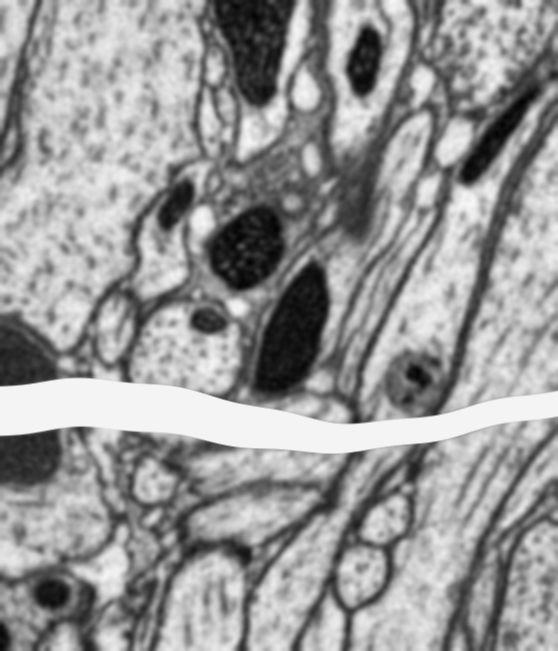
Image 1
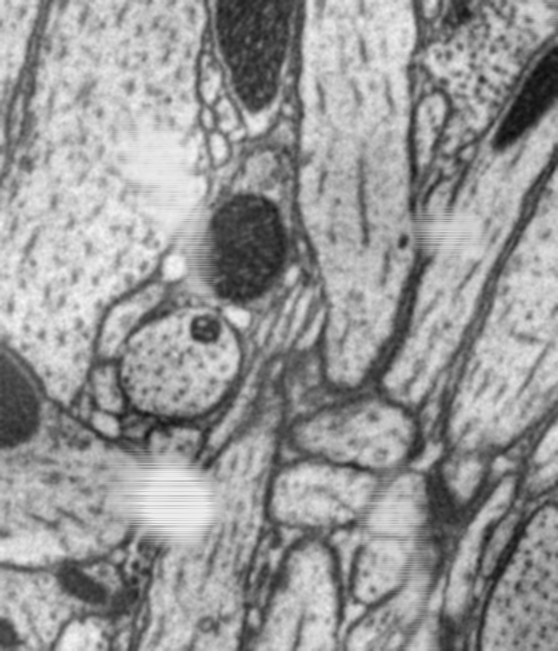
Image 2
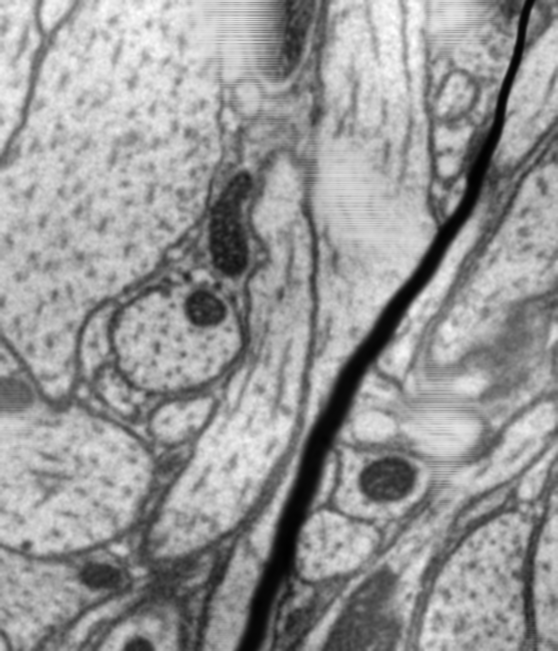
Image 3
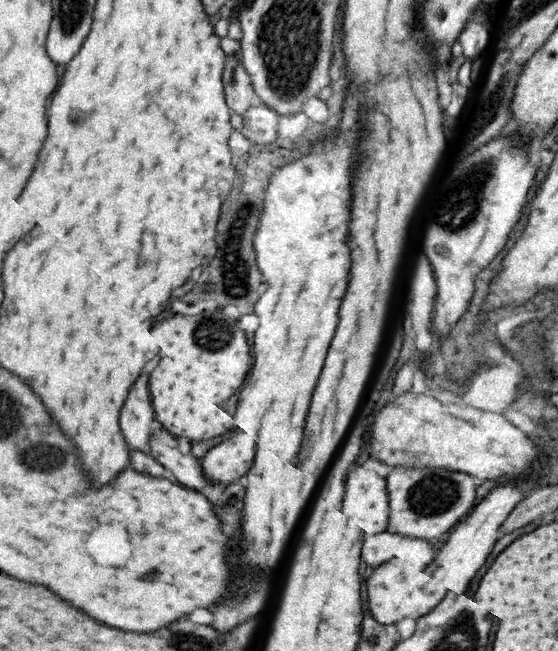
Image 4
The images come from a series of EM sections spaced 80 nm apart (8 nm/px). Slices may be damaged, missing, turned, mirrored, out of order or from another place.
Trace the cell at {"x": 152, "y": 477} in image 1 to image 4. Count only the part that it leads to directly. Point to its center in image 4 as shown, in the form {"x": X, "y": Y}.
{"x": 228, "y": 462}

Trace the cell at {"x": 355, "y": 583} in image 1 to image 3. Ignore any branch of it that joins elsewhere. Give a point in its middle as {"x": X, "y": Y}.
{"x": 330, "y": 544}

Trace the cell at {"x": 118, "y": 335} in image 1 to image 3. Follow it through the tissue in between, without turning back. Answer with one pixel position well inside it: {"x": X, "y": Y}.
{"x": 108, "y": 385}

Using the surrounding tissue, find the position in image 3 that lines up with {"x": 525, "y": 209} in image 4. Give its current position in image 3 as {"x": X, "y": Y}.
{"x": 511, "y": 197}

